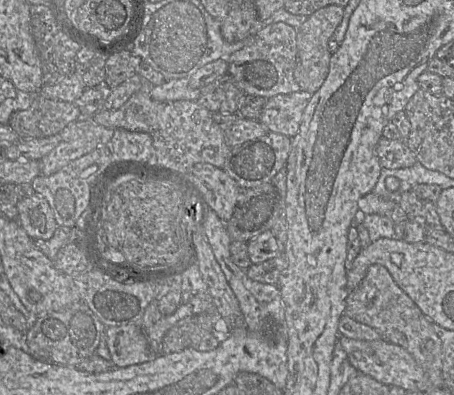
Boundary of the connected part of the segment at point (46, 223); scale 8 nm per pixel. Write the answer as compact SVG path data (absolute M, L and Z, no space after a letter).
M27 187L26 195L17 204L18 223L33 240L49 240L58 227L54 214L47 200L39 194L29 191Z

